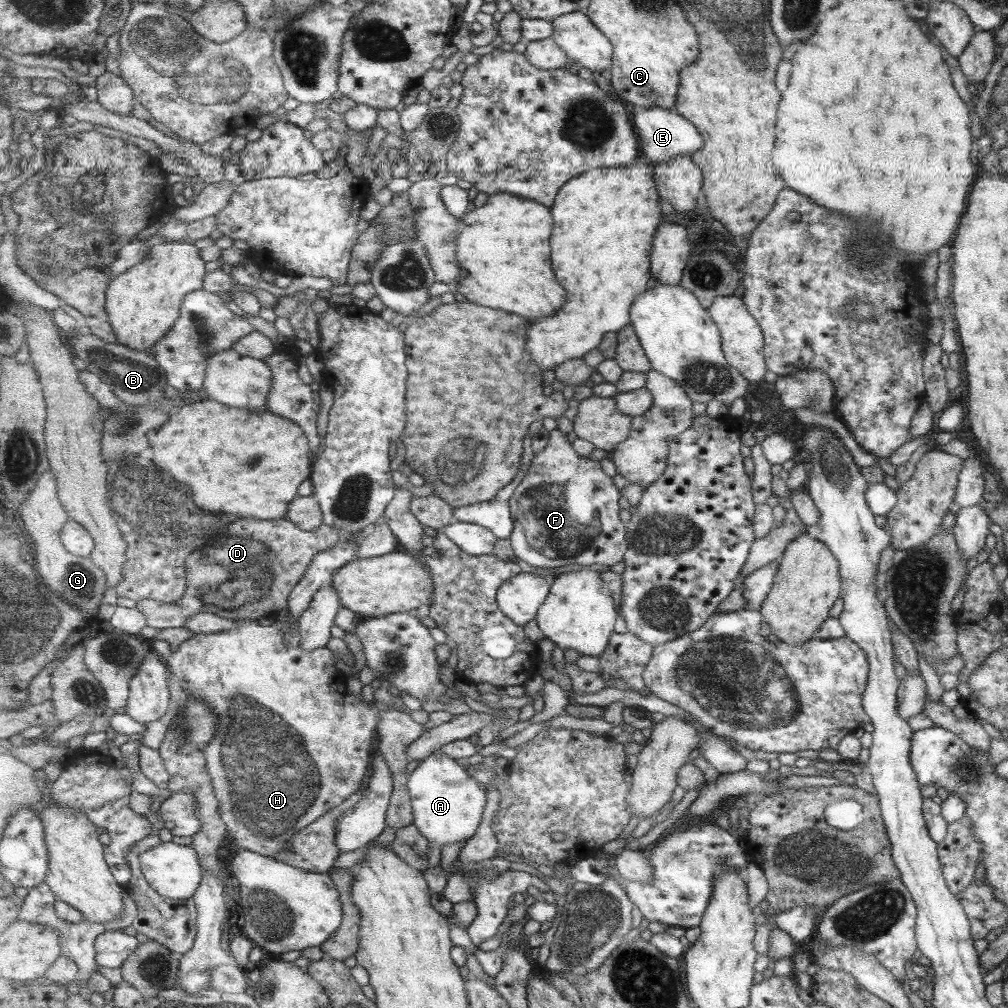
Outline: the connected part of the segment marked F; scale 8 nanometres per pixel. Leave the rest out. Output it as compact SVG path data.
M553 429L547 446L531 459L525 477L517 486L510 500L510 509L516 520L515 531L510 540L516 556L535 569L543 568L585 568L591 564L610 569L624 562L629 550L628 528L619 518L621 489L613 484L601 466L601 459L581 457L577 444L572 444L567 435Z

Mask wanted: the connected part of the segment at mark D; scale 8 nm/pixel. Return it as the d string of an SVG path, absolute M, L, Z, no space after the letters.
M289 519L279 520L235 520L229 524L223 536L215 538L209 546L193 552L187 560L189 581L187 592L181 600L167 604L157 600L145 599L137 604L139 612L148 618L148 626L158 630L166 628L181 628L186 622L199 613L213 613L226 619L244 620L251 618L262 622L273 621L281 610L289 610L289 598L297 584L304 579L305 574L321 552L325 552L341 542L341 532L323 524L319 529L306 531L299 529Z

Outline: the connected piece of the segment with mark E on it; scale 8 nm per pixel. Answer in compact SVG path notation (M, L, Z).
M661 107L633 110L631 122L641 137L642 151L651 162L669 162L678 156L692 156L704 147L705 139L700 129L676 111L671 112Z

